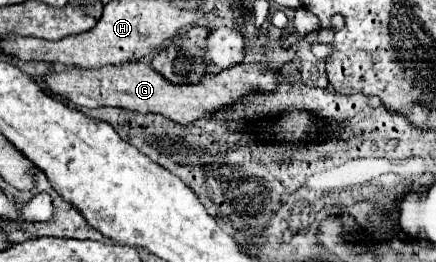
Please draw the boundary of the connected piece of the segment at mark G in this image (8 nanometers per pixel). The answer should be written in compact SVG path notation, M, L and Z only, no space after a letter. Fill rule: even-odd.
M129 62L119 66L109 65L101 69L65 67L63 71L53 71L45 75L43 81L51 93L61 95L81 107L113 105L113 107L125 107L141 113L161 113L171 121L187 125L199 117L211 117L211 113L217 107L229 105L253 89L273 91L277 85L277 75L275 71L261 65L239 63L219 73L207 73L195 85L175 85L167 81L161 73L157 73L153 67L140 62Z

